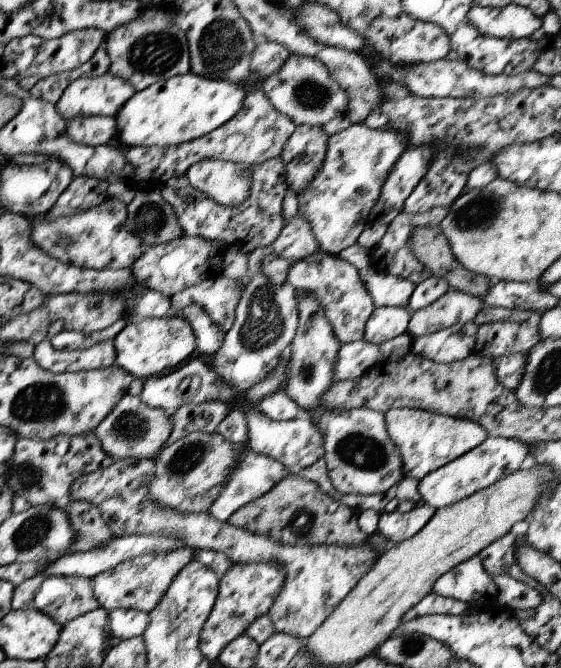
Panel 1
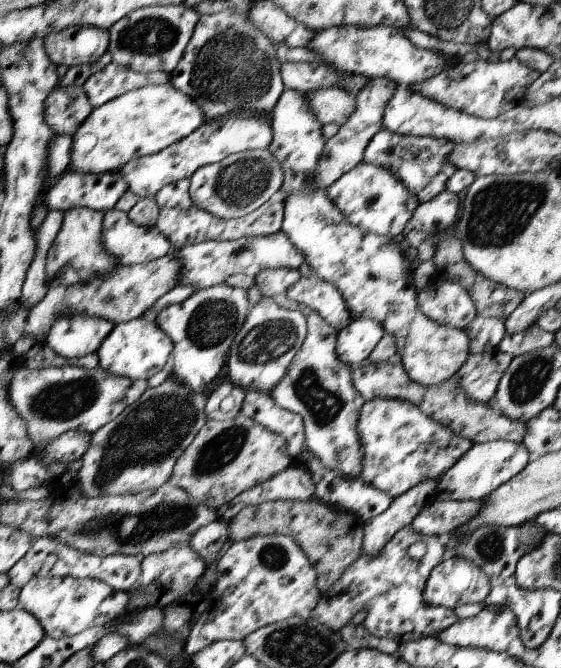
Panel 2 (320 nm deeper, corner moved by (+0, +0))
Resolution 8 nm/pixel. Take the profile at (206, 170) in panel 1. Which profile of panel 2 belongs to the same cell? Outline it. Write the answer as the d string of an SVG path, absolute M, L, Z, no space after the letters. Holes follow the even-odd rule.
M253 149L231 153L219 162L199 167L188 179L191 202L217 218L229 220L245 216L275 197L282 185L282 170L267 149Z

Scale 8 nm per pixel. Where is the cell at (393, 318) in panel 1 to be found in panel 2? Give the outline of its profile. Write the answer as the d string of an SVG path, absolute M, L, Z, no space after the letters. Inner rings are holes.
M353 319L336 331L334 353L343 364L353 368L365 360L382 334L375 319Z

